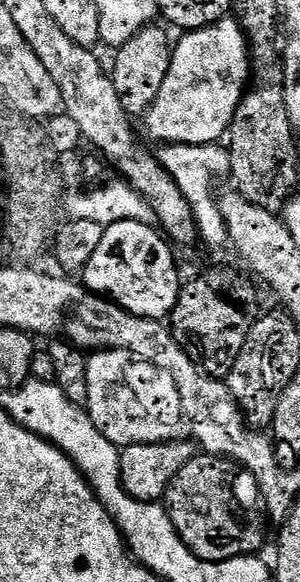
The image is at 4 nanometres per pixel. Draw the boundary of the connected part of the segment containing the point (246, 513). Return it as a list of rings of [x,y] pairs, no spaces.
[[[198,454],[199,456],[192,455],[185,461],[177,470],[177,474],[169,482],[167,487],[167,495],[165,497],[165,507],[169,518],[172,520],[173,526],[176,528],[177,535],[180,536],[183,541],[183,546],[187,548],[188,553],[197,559],[209,560],[213,563],[220,563],[225,559],[235,559],[238,556],[250,556],[252,554],[259,554],[263,551],[263,520],[259,517],[261,514],[261,495],[260,486],[255,482],[249,482],[246,484],[245,481],[239,480],[235,484],[235,466],[237,467],[236,461],[231,458],[224,458],[222,455],[208,455]]]

